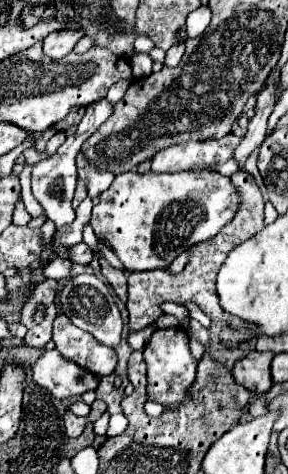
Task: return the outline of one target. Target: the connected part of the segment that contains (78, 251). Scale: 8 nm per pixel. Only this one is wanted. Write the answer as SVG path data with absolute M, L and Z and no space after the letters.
M77 243L71 247L71 257L69 257L73 263L81 263L81 265L87 265L93 255L91 255L91 249L85 245L85 243Z

